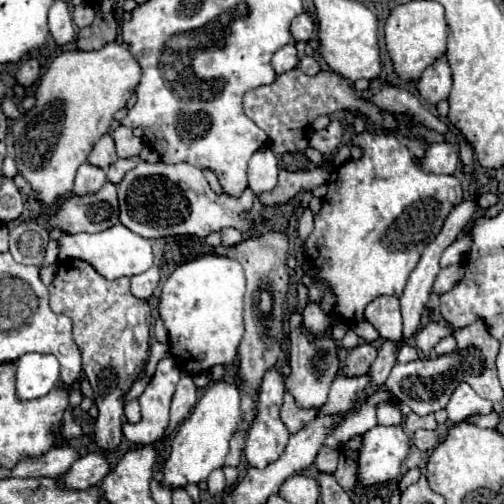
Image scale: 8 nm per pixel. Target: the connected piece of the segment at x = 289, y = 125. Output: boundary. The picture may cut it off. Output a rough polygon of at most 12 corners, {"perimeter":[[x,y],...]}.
{"perimeter":[[298,67],[244,95],[276,155],[304,151],[318,115],[356,111],[374,127],[404,121],[334,71]]}

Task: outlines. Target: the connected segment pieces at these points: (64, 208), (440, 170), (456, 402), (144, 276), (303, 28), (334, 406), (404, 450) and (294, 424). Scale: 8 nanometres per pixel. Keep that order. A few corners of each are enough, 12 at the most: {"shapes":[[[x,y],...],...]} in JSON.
{"shapes":[[[116,185],[64,199],[50,223],[68,233],[118,225]],[[434,143],[420,167],[434,175],[452,175],[458,153],[450,143]],[[458,383],[446,405],[448,419],[460,423],[470,415],[486,415],[492,401]],[[156,265],[132,277],[132,295],[148,299],[160,281]],[[300,13],[290,27],[296,41],[308,41],[314,23],[308,13]],[[338,373],[320,415],[348,411],[368,375],[344,379]],[[402,425],[364,433],[362,485],[396,481],[410,451]],[[290,393],[284,395],[282,421],[290,433],[316,417],[316,409],[302,409]]]}

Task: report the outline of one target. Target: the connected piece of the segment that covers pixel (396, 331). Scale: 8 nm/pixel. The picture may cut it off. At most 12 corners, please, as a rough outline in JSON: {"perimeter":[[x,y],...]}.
{"perimeter":[[398,297],[374,299],[364,317],[382,339],[402,341]]}

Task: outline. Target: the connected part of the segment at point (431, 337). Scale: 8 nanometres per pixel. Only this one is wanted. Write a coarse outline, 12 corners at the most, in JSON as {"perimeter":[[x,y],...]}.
{"perimeter":[[430,321],[416,335],[416,345],[430,353],[452,329]]}

